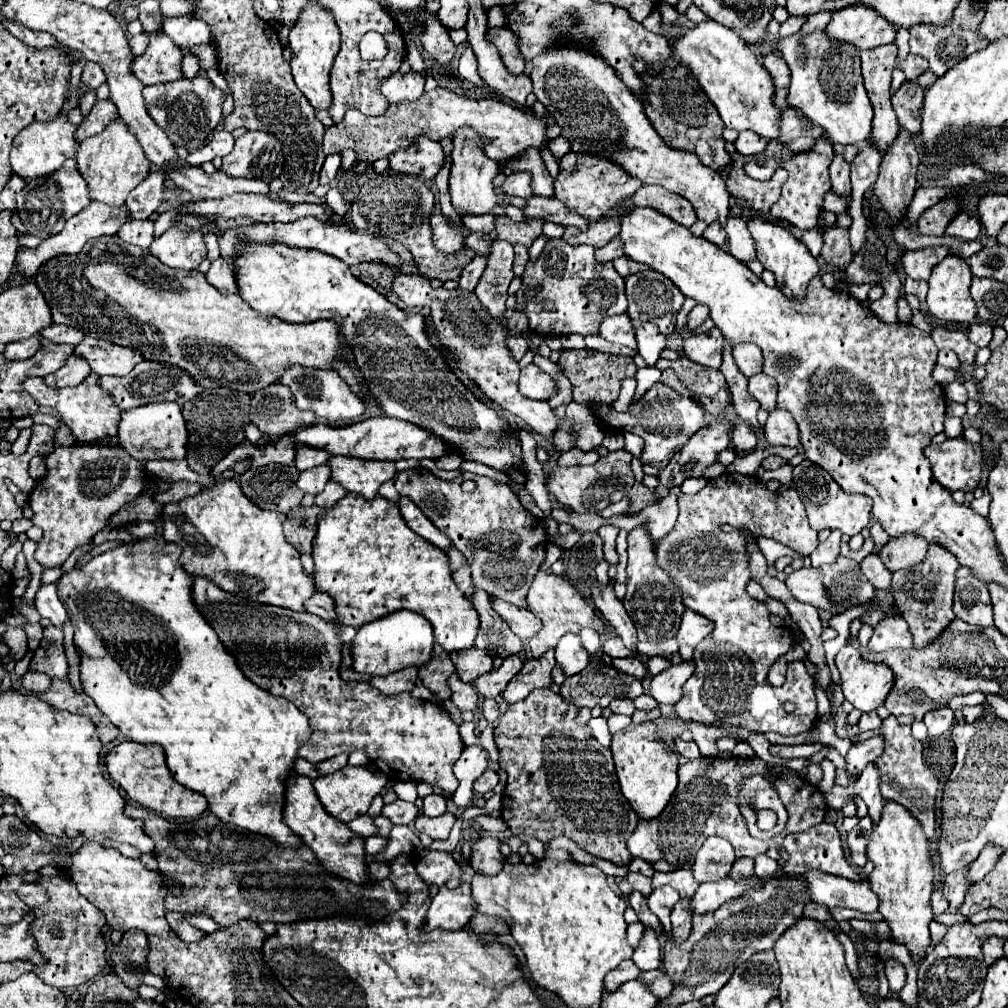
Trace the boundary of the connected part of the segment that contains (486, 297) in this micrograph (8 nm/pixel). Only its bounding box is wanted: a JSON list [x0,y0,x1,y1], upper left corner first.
[475,241,513,319]

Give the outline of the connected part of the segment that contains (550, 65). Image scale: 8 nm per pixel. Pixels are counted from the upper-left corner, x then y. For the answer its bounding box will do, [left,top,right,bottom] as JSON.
[531,49,757,263]

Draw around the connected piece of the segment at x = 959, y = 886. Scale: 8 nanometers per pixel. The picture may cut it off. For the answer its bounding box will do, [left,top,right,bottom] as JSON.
[943,867,969,913]

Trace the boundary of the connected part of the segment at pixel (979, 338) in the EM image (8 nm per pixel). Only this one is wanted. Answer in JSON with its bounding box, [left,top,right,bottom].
[967,323,993,347]

